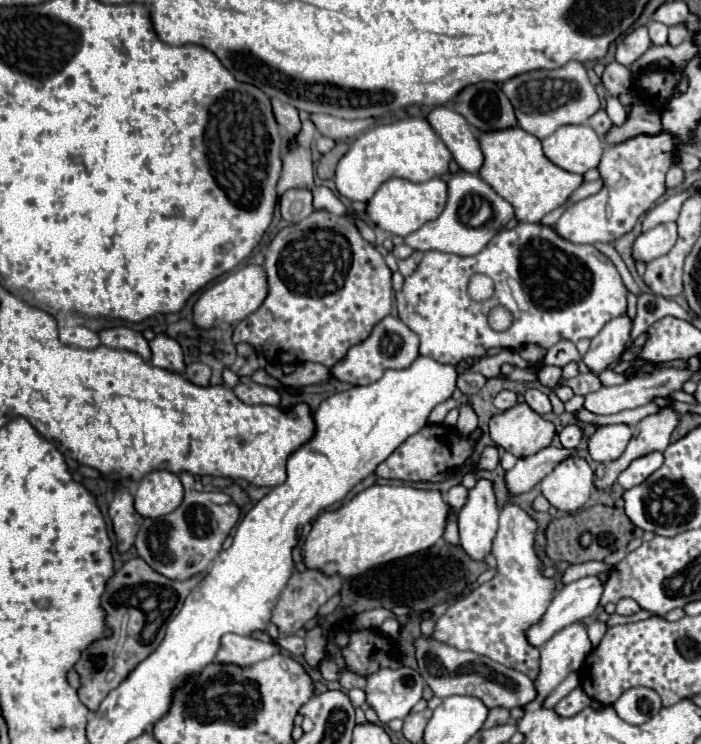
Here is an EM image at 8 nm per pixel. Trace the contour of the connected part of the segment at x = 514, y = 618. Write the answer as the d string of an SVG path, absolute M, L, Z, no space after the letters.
M507 502L499 514L499 530L493 540L491 554L497 560L497 574L473 590L467 598L455 602L435 622L433 640L451 644L457 650L471 650L487 656L507 668L527 674L531 680L539 676L539 648L527 644L527 628L537 624L555 598L555 580L543 574L543 562L535 552L535 532L539 524L523 508Z

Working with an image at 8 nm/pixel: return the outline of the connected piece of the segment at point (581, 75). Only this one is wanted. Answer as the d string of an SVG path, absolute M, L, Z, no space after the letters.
M569 62L557 70L535 70L515 76L503 82L503 92L515 108L519 126L539 140L551 136L559 126L585 124L601 108L595 86L589 82L581 62Z

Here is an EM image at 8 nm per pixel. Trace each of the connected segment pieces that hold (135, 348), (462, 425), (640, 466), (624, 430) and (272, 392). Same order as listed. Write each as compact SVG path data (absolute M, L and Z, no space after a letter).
M117 326L117 328L107 328L99 334L103 346L109 348L117 348L117 350L129 350L129 352L137 352L143 360L151 360L151 348L149 342L135 330L125 328L125 326Z
M465 402L459 408L459 422L457 422L457 432L461 438L467 438L469 434L473 434L477 428L477 416L471 410L471 406Z
M651 452L643 458L637 458L635 462L631 462L631 466L621 472L619 476L619 484L627 490L627 488L633 488L633 486L639 486L647 476L651 476L651 472L659 470L663 466L663 454L661 452Z
M615 424L615 426L601 426L597 432L589 438L589 454L595 462L611 462L617 460L629 440L631 440L631 426L627 424Z
M255 382L239 384L235 388L235 394L245 404L271 404L271 406L279 406L281 404L281 394L275 388L261 386L261 384L255 384Z

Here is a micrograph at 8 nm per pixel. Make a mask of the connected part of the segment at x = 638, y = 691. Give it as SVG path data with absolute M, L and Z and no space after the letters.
M637 686L627 690L615 704L613 704L615 712L619 714L619 718L623 718L629 724L643 724L647 720L651 720L663 706L661 706L661 698L655 690L645 688L645 686Z

